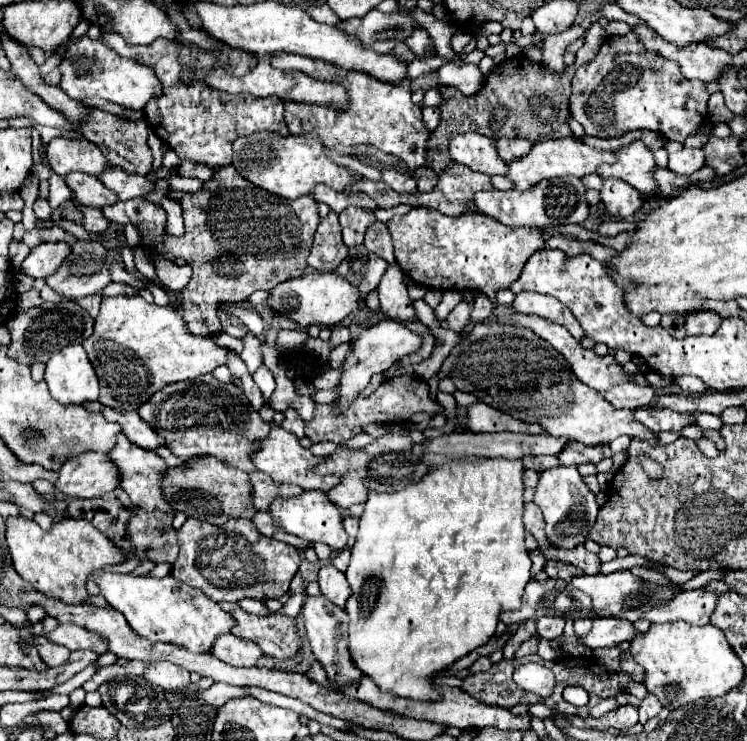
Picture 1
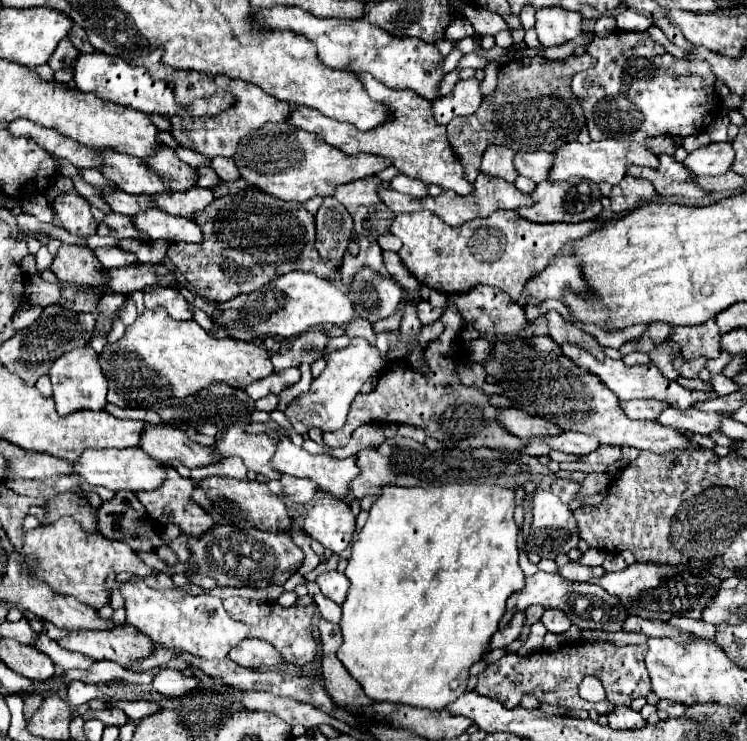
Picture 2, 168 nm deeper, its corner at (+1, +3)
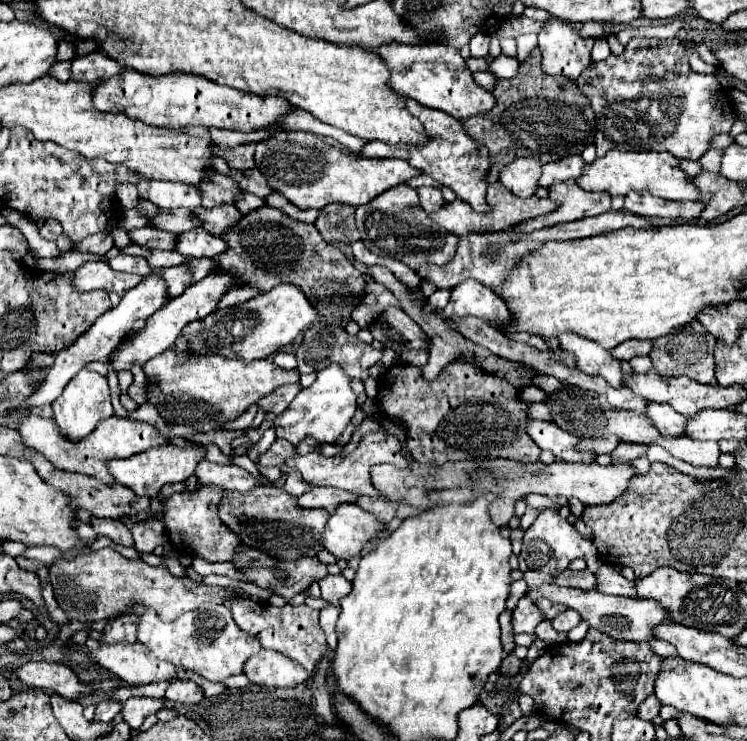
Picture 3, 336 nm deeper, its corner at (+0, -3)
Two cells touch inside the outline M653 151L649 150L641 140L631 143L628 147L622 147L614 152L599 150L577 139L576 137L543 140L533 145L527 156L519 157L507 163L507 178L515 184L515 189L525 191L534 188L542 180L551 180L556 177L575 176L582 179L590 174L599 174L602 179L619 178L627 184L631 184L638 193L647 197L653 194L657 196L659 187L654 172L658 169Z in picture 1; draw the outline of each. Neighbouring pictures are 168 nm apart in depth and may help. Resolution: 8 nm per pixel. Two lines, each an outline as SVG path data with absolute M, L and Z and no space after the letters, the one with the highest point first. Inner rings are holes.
M576 137L543 140L534 144L527 156L507 163L507 178L514 182L516 190L525 191L534 188L539 181L556 177L575 176L582 179L584 176L597 173L600 166L612 165L615 162L616 157L613 152L588 146Z
M637 140L628 147L614 151L615 164L600 166L597 174L602 179L619 178L631 184L638 193L643 193L647 197L653 194L653 197L656 197L659 187L654 178L654 172L658 169L658 164L652 153L653 151L649 150L641 140Z

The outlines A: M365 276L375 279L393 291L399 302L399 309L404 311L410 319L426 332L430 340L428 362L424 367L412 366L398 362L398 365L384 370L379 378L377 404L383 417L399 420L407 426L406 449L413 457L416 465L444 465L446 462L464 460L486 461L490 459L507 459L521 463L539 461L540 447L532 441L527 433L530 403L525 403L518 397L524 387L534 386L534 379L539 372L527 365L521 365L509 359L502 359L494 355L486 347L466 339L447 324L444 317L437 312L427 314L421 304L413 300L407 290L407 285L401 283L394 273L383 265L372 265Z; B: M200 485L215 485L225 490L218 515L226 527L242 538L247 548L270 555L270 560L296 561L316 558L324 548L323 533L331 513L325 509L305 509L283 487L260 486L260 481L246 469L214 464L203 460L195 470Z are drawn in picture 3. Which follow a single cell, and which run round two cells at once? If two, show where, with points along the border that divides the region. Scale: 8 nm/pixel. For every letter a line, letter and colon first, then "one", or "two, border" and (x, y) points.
A: two, border (421, 368), (421, 375), (431, 380), (448, 364), (463, 361), (503, 378), (519, 390)
B: two, border (259, 486), (255, 486), (245, 493), (238, 493), (235, 490), (229, 489), (225, 490)

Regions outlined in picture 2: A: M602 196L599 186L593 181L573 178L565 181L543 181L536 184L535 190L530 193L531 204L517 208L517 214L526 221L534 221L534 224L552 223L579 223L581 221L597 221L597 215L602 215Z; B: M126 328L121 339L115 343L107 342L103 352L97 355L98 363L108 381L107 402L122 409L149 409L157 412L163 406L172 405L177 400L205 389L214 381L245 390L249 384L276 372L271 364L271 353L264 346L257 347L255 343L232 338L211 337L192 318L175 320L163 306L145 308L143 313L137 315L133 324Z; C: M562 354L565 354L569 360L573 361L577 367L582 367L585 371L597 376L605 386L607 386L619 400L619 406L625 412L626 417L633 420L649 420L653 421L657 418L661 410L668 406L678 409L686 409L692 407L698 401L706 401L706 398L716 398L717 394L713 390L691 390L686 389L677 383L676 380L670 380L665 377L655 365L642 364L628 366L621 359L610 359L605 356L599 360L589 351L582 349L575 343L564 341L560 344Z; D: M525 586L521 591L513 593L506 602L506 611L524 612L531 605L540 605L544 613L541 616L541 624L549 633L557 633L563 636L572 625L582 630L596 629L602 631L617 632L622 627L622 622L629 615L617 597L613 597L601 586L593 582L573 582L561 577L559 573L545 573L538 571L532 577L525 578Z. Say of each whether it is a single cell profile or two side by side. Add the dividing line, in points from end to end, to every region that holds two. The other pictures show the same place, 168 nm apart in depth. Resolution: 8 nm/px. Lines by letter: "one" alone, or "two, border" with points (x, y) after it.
A: one
B: one
C: two, border (620, 400), (656, 398), (668, 405)
D: two, border (544, 610), (558, 608), (572, 624)

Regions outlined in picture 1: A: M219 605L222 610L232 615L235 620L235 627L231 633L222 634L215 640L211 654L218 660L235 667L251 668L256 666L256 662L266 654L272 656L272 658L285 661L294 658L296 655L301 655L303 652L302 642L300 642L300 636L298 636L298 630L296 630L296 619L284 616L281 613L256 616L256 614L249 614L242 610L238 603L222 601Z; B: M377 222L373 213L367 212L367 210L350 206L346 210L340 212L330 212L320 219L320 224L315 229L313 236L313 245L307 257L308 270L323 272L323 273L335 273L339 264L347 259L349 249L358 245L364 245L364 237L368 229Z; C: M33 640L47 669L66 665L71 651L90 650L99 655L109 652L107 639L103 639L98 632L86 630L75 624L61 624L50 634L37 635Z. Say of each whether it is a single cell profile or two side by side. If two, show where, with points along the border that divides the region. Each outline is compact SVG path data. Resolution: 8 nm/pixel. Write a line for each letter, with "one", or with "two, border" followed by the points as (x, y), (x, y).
A: two, border (230, 633), (244, 639), (250, 639), (265, 654)
B: two, border (339, 214), (338, 221), (341, 227), (342, 241), (349, 248)
C: two, border (47, 635), (51, 642), (62, 645), (70, 651)

